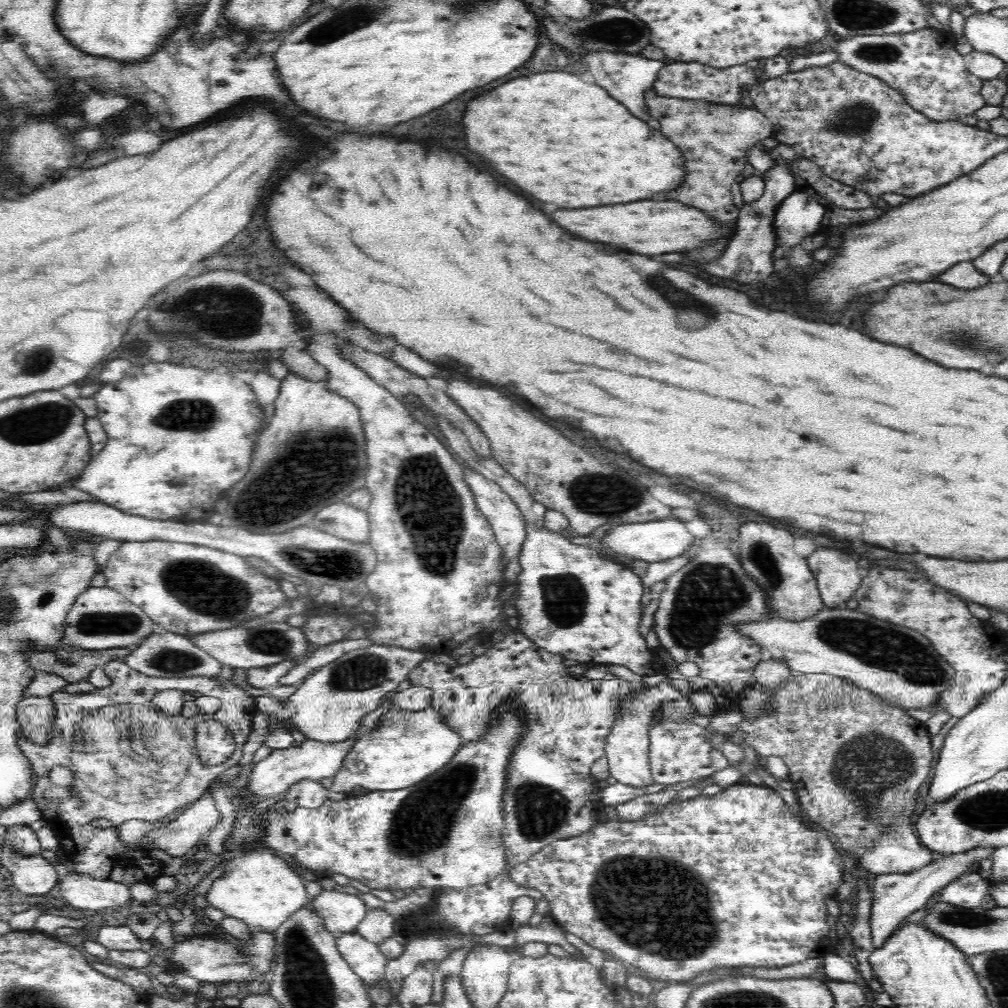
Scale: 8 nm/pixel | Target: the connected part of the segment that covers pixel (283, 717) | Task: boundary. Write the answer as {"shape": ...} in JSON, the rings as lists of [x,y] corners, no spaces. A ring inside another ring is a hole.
{"shape":[[[374,644],[355,649],[310,673],[308,678],[301,682],[297,692],[286,701],[278,701],[270,696],[260,696],[256,698],[256,708],[259,712],[276,717],[280,726],[286,730],[289,726],[298,729],[306,735],[306,738],[320,742],[342,742],[355,734],[356,730],[360,728],[362,718],[368,712],[372,712],[382,705],[386,693],[396,692],[400,682],[406,680],[406,676],[416,666],[420,666],[424,660],[428,660],[424,651],[384,644]]]}

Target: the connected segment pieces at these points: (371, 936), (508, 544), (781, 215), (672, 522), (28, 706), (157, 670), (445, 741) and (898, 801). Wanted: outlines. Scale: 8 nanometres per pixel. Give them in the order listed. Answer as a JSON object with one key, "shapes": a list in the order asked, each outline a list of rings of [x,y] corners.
{"shapes":[[[[370,909],[354,931],[363,936],[368,942],[378,944],[395,934],[396,924],[396,920],[388,911]]],[[[462,462],[464,465],[464,481],[468,483],[470,491],[474,493],[474,501],[476,506],[480,509],[480,513],[486,516],[494,535],[496,535],[496,541],[498,545],[502,547],[503,551],[503,564],[509,563],[509,561],[516,560],[519,558],[520,552],[522,551],[522,542],[526,538],[526,520],[524,515],[518,508],[518,505],[506,494],[498,484],[493,480],[484,478],[479,472],[476,472],[473,468],[470,468]]],[[[794,192],[780,204],[774,218],[776,238],[782,244],[796,246],[800,240],[816,230],[820,230],[826,210],[811,196]]],[[[670,516],[662,520],[652,522],[634,522],[634,524],[620,524],[614,526],[602,538],[602,545],[606,550],[614,551],[618,555],[624,554],[633,559],[654,563],[685,554],[686,548],[690,548],[698,538],[694,537],[682,520]]],[[[29,697],[16,705],[20,735],[42,745],[52,738],[55,704],[50,697]]],[[[167,631],[164,634],[148,636],[135,649],[132,649],[132,652],[124,661],[132,670],[137,670],[146,676],[160,678],[183,676],[214,677],[224,666],[204,649],[194,645],[190,639]]],[[[431,708],[416,712],[390,709],[383,714],[378,725],[356,740],[343,760],[342,768],[333,776],[330,790],[350,794],[356,786],[371,791],[400,790],[422,782],[424,778],[444,768],[463,740]]],[[[792,674],[786,684],[780,689],[780,692],[776,694],[776,698],[773,698],[771,702],[771,708],[773,710],[770,714],[767,714],[761,719],[758,718],[758,720],[747,720],[746,718],[736,724],[738,728],[737,741],[744,748],[754,748],[759,755],[766,757],[778,756],[788,765],[790,771],[789,780],[793,784],[792,790],[796,793],[802,814],[806,819],[814,821],[817,824],[817,828],[837,835],[840,846],[846,850],[847,855],[852,860],[856,860],[860,868],[868,870],[873,876],[877,874],[905,873],[922,868],[936,859],[947,857],[946,854],[942,854],[941,852],[928,850],[919,842],[916,834],[910,828],[910,816],[912,816],[914,806],[916,806],[916,792],[922,786],[922,782],[928,780],[932,758],[934,758],[932,755],[932,746],[930,745],[930,734],[926,730],[924,723],[912,718],[903,708],[886,705],[880,699],[880,696],[861,687],[856,687],[856,684],[852,684],[844,678],[828,674]]]]}

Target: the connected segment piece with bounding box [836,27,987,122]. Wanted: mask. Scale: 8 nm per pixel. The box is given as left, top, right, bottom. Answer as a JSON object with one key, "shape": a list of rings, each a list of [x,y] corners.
{"shape":[[[926,27],[908,34],[854,35],[838,43],[837,61],[882,80],[930,120],[963,120],[987,106],[981,94],[984,81],[968,72],[964,55],[955,46],[942,44],[943,34]]]}

